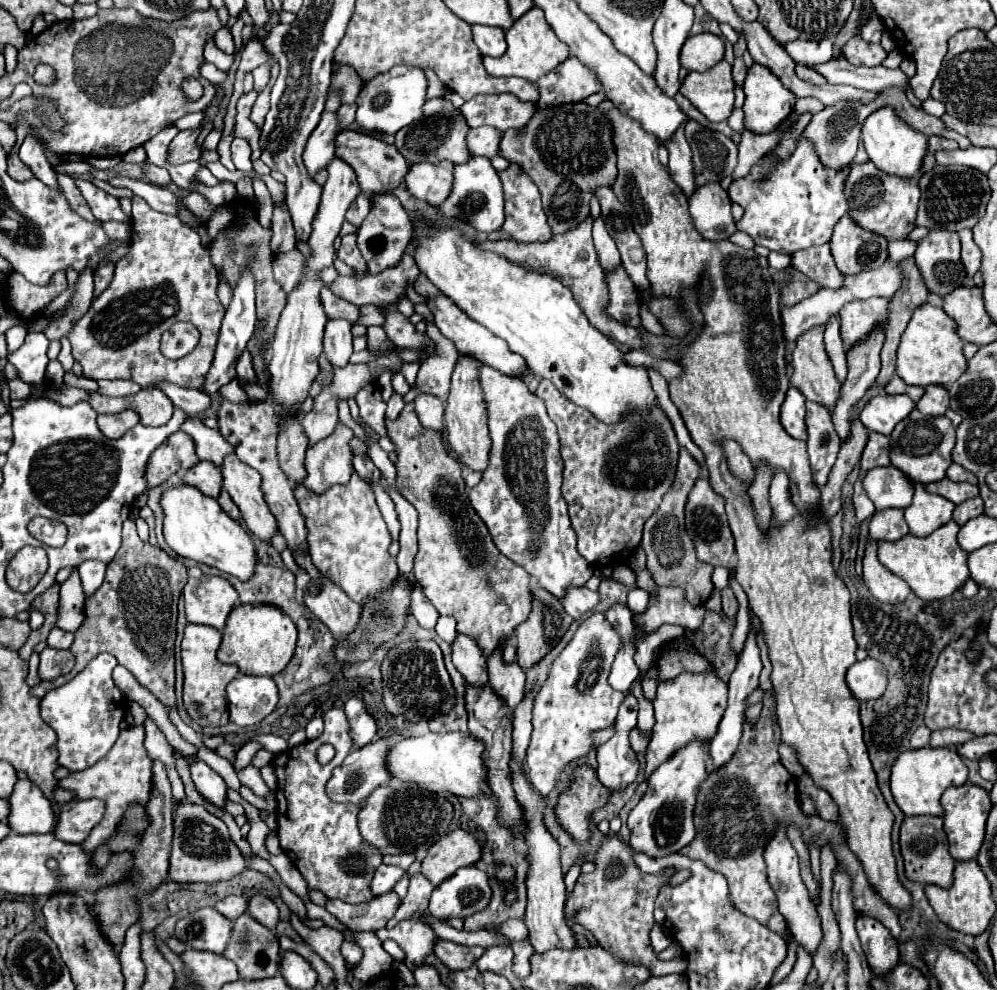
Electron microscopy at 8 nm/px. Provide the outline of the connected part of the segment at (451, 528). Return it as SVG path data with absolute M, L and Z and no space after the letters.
M407 404L395 420L385 420L387 436L397 446L397 478L395 486L397 492L411 502L419 512L419 552L415 556L413 576L421 584L423 594L429 602L437 608L439 614L449 614L457 620L457 632L469 632L481 644L485 656L489 656L501 640L513 638L513 628L527 620L531 612L531 594L529 594L529 580L531 576L513 560L505 558L497 546L493 544L485 524L479 520L477 512L473 510L465 482L461 478L461 464L449 454L445 434L427 430L421 426L415 404Z

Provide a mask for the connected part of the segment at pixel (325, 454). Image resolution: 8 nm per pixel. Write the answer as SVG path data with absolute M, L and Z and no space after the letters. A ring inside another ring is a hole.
M337 424L335 432L317 444L307 448L305 456L305 480L303 486L313 492L325 492L333 484L347 484L353 474L353 454L349 450L349 440L353 438L351 428Z

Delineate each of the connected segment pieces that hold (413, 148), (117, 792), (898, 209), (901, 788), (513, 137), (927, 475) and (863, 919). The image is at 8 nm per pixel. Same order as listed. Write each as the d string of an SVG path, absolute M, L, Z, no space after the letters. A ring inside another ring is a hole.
M431 98L425 102L425 112L421 120L397 132L395 148L405 156L409 164L415 164L415 162L439 164L443 160L449 160L453 164L465 164L471 158L471 152L467 148L467 132L469 132L469 126L465 124L465 116L461 114L461 110L457 110L445 98Z
M143 726L121 730L117 742L113 744L113 748L109 750L109 754L105 758L101 758L97 764L85 768L81 772L71 772L67 778L61 780L61 786L67 790L73 790L77 794L77 798L101 798L107 802L107 812L105 812L103 820L91 830L89 838L81 844L81 848L85 852L93 852L97 846L101 846L101 842L109 840L109 836L117 830L117 824L129 802L145 804L145 800L149 798L149 776L153 776L153 772L151 772L153 762L147 756L143 740L145 740Z
M873 162L851 164L849 180L845 182L845 194L849 196L849 214L861 228L869 232L881 232L887 240L903 240L915 228L915 214L919 202L919 184L911 178L889 176L881 172Z
M921 748L921 750L905 750L903 756L897 758L897 764L891 768L891 792L897 806L905 816L931 814L943 816L941 794L949 786L961 786L967 782L967 766L961 756L953 748Z
M583 102L537 108L523 128L513 128L503 134L499 154L509 162L519 164L523 172L539 186L539 192L543 196L543 208L549 218L549 226L553 228L553 234L565 232L573 228L573 224L585 220L585 216L589 214L589 200L595 188L601 184L611 186L617 178L617 158L611 144L609 122L605 120L601 108L591 108Z
M913 410L891 434L891 464L901 468L913 482L937 482L945 478L951 466L951 450L955 446L955 428L947 416L925 416Z
M859 916L857 932L861 938L863 952L875 974L889 972L889 968L895 968L899 964L897 940L879 920L873 920L871 916Z

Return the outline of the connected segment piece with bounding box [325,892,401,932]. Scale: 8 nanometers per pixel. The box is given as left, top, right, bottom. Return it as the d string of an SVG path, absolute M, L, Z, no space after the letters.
M387 892L383 896L375 896L371 904L345 904L339 900L327 900L325 908L353 932L375 932L387 926L399 908L399 902L401 900L395 892Z

